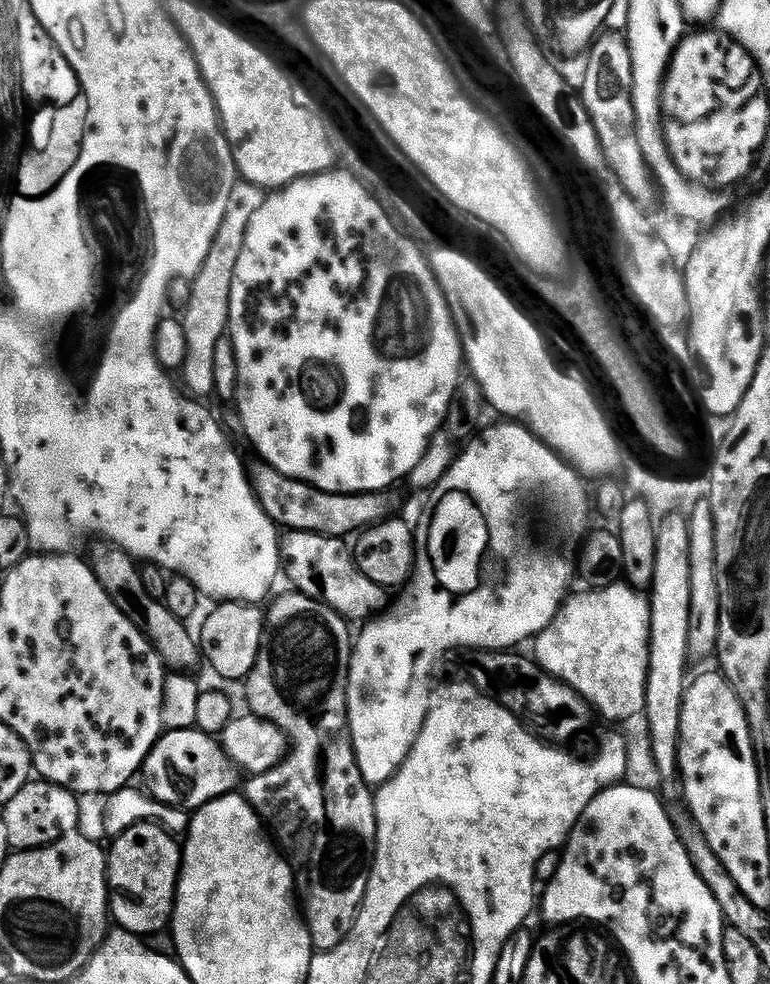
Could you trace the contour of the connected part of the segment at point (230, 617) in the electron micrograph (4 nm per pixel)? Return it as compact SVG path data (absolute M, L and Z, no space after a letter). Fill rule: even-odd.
M217 603L198 631L202 656L212 663L212 668L224 680L240 680L252 675L256 660L266 644L266 616L255 604Z

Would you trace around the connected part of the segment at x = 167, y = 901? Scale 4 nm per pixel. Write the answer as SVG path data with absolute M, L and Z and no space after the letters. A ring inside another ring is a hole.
M160 822L136 823L111 841L112 853L106 859L106 880L112 883L112 916L115 923L128 932L148 938L151 932L160 932L171 925L176 910L176 887L180 881L182 848L177 837Z

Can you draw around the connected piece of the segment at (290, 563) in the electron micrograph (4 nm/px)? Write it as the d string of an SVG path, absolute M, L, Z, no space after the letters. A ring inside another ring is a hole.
M289 531L287 535L282 540L282 560L286 565L286 576L288 572L289 578L296 583L297 593L322 601L349 622L367 621L377 611L375 608L383 602L385 589L366 576L363 567L354 559L349 545L343 539L323 536L317 532Z

